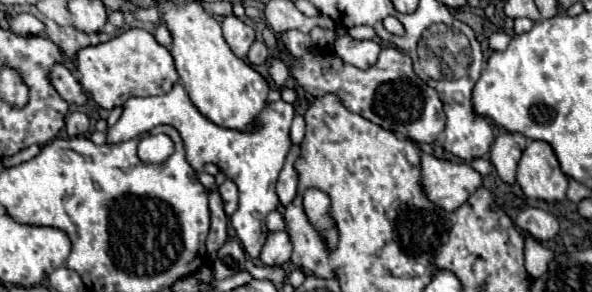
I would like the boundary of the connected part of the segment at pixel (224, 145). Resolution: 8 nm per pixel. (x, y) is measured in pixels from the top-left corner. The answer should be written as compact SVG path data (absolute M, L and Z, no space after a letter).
M175 84L169 94L163 96L147 96L147 98L129 98L123 104L123 114L119 118L119 124L109 126L107 130L107 142L123 142L131 140L135 136L141 136L147 132L147 124L169 124L175 126L185 142L187 160L191 166L201 172L205 162L213 162L231 178L239 188L239 208L231 216L231 224L245 248L245 252L255 260L259 258L259 252L263 248L263 242L269 234L265 226L265 216L271 210L279 208L279 198L275 194L275 182L279 176L279 170L283 168L283 160L291 148L289 128L291 120L295 116L295 108L283 100L277 100L269 104L259 116L257 130L239 132L215 126L211 120L207 120L189 100L181 84Z

